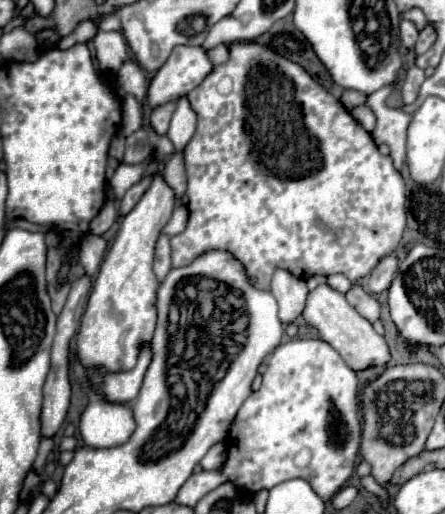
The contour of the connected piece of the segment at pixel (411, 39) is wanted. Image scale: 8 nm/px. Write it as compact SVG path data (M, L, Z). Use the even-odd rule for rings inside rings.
M402 20L400 24L400 42L406 46L406 48L414 48L418 40L418 30L416 26L410 22L410 20Z

